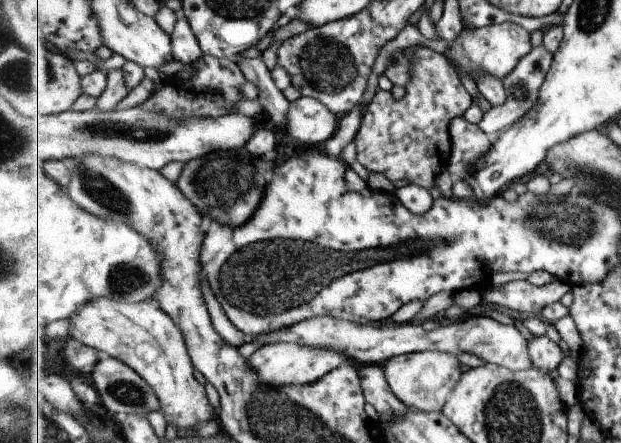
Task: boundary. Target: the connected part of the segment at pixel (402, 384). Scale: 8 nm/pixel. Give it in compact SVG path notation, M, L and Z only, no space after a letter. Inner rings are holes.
M427 351L395 357L382 366L391 389L401 401L416 410L439 413L446 407L451 392L463 377L461 364L461 359L455 354Z

